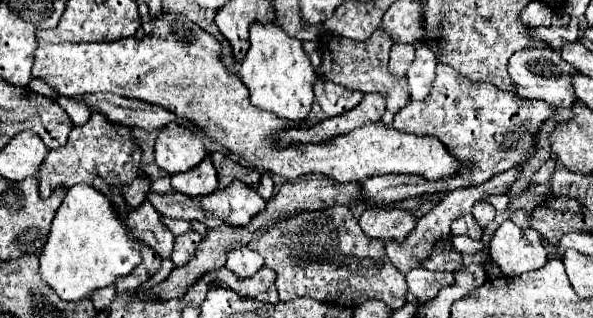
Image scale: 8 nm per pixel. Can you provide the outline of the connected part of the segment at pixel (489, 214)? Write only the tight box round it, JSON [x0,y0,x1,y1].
[473,200,495,226]

